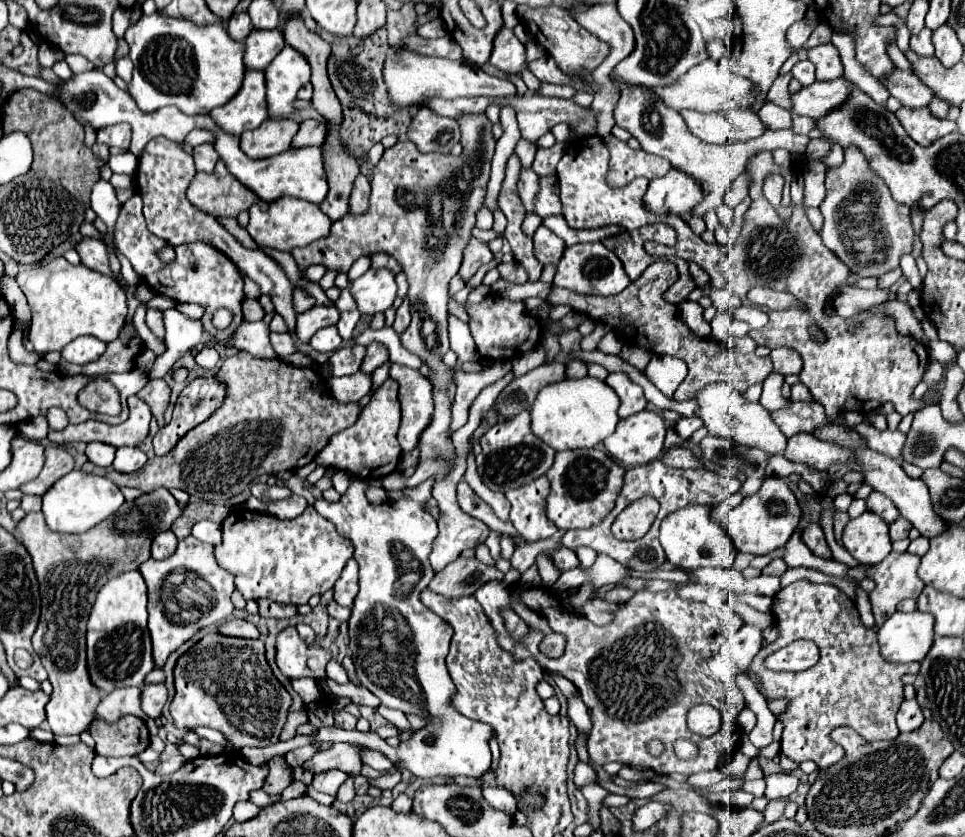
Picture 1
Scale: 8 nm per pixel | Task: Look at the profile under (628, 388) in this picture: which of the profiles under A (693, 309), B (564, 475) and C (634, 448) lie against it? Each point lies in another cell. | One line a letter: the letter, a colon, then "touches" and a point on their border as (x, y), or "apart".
A: apart
B: apart
C: touches (632, 414)

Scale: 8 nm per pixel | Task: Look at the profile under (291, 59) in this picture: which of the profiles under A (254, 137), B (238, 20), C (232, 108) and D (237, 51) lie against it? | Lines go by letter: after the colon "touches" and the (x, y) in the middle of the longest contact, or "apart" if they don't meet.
A: touches (280, 117)
B: apart
C: touches (265, 94)
D: apart

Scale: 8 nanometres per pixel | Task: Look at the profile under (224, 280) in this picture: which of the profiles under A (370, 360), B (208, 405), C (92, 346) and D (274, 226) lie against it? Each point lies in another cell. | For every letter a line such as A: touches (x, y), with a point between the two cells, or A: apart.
A: apart
B: apart
C: apart
D: apart

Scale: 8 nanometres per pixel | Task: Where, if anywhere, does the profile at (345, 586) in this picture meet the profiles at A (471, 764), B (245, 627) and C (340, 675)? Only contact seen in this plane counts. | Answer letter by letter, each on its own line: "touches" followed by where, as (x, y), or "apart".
A: touches (357, 581)
B: apart
C: apart

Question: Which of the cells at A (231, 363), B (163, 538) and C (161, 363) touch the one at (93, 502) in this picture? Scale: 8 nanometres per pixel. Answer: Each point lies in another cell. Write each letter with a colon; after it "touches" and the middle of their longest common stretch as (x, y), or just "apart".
A: touches (113, 482)
B: apart
C: apart

